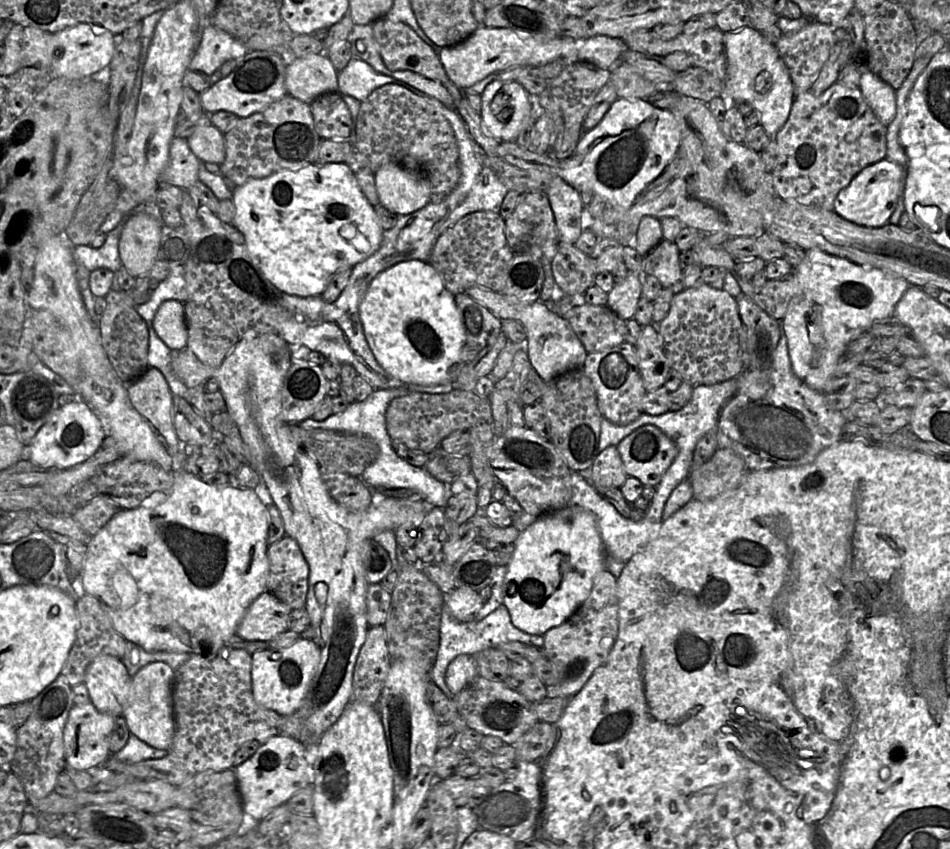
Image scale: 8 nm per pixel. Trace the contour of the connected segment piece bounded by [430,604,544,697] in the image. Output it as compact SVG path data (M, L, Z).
M445 604L441 615L440 645L436 660L430 672L430 679L441 691L445 691L447 697L453 697L447 687L445 676L449 664L455 657L461 654L475 655L487 648L499 648L503 643L510 641L519 641L526 645L544 648L544 636L528 634L515 627L511 621L510 613L504 604L499 606L484 619L470 622L460 622L456 620Z

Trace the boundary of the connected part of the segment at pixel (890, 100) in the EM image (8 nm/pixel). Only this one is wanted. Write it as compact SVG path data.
M871 71L861 74L859 89L877 118L888 126L896 114L895 90Z

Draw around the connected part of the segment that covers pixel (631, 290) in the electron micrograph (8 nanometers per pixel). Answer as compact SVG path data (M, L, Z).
M629 272L626 279L615 284L608 294L607 307L618 317L627 321L634 317L643 287L643 275Z

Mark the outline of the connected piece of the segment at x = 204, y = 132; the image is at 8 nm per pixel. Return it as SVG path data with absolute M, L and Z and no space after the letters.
M213 125L202 126L187 138L188 145L201 162L221 165L226 157L224 133Z

